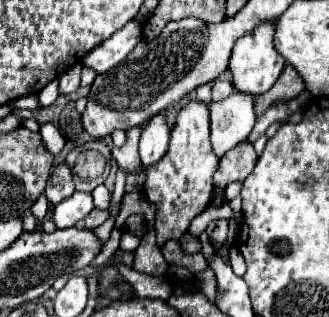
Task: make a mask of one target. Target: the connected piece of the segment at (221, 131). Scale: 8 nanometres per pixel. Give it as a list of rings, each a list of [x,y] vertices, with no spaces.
[[[232,93],[210,105],[210,141],[218,157],[244,141],[256,123],[254,97]]]

